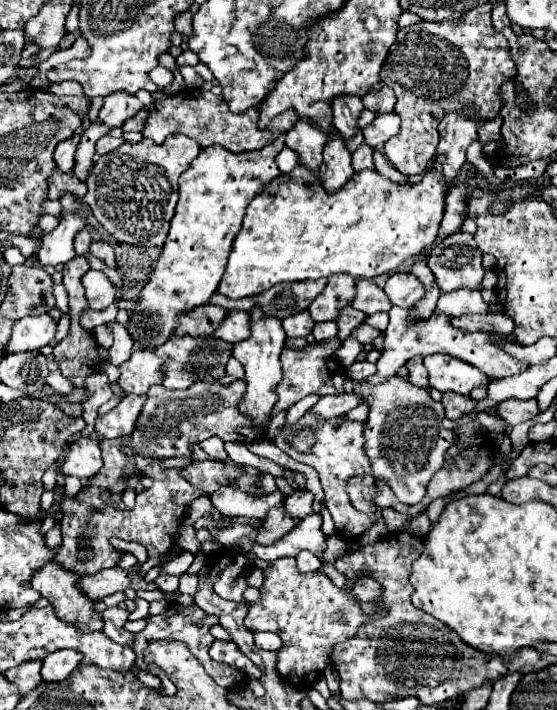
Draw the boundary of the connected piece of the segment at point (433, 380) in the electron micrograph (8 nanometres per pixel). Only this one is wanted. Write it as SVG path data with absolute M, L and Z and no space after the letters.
M428 355L424 365L430 375L430 387L468 395L476 387L488 387L490 379L480 369L450 355Z

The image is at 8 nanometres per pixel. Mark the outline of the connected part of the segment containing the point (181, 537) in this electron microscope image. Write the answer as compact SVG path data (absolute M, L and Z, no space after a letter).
M184 523L184 525L178 529L176 543L180 545L180 549L192 551L194 555L200 551L200 543L198 543L198 539L196 539L196 531L194 531L192 523Z

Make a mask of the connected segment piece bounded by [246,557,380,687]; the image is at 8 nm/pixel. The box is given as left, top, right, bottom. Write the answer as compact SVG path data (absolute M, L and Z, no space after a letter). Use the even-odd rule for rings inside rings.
M294 557L272 561L270 567L264 569L264 577L264 585L260 587L262 599L250 605L246 627L254 633L278 633L284 641L278 659L278 675L296 687L310 687L310 683L326 669L334 645L354 637L358 627L368 621L360 611L360 603L380 599L380 583L374 577L354 577L350 589L336 587L322 571L300 573ZM334 613L342 613L342 617L334 621Z

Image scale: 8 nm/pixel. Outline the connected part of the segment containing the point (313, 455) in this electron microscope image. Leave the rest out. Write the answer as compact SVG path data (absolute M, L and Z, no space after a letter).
M306 413L294 427L292 427L292 433L296 431L302 431L306 427L312 427L312 435L314 435L314 445L310 451L306 453L300 453L296 451L290 443L288 443L288 431L282 429L282 433L274 439L274 443L284 451L288 453L292 459L300 461L300 463L306 463L310 467L314 467L320 475L320 481L322 481L322 487L324 487L324 499L326 499L326 507L336 523L336 533L344 539L354 539L358 535L354 533L364 533L374 521L372 517L368 519L366 515L358 513L352 509L352 505L348 505L348 495L346 495L346 479L348 477L354 477L354 475L368 475L370 473L370 461L366 459L364 451L362 451L362 427L364 423L360 421L350 421L346 417L338 417L338 419L314 419L310 413Z

